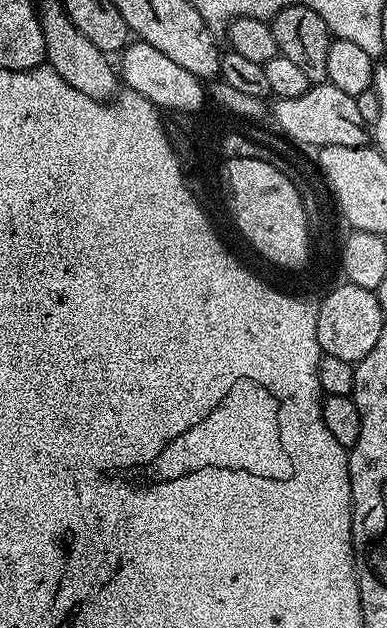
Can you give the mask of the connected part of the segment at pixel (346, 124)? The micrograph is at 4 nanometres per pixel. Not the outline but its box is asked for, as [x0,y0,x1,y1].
[273,83,369,149]

